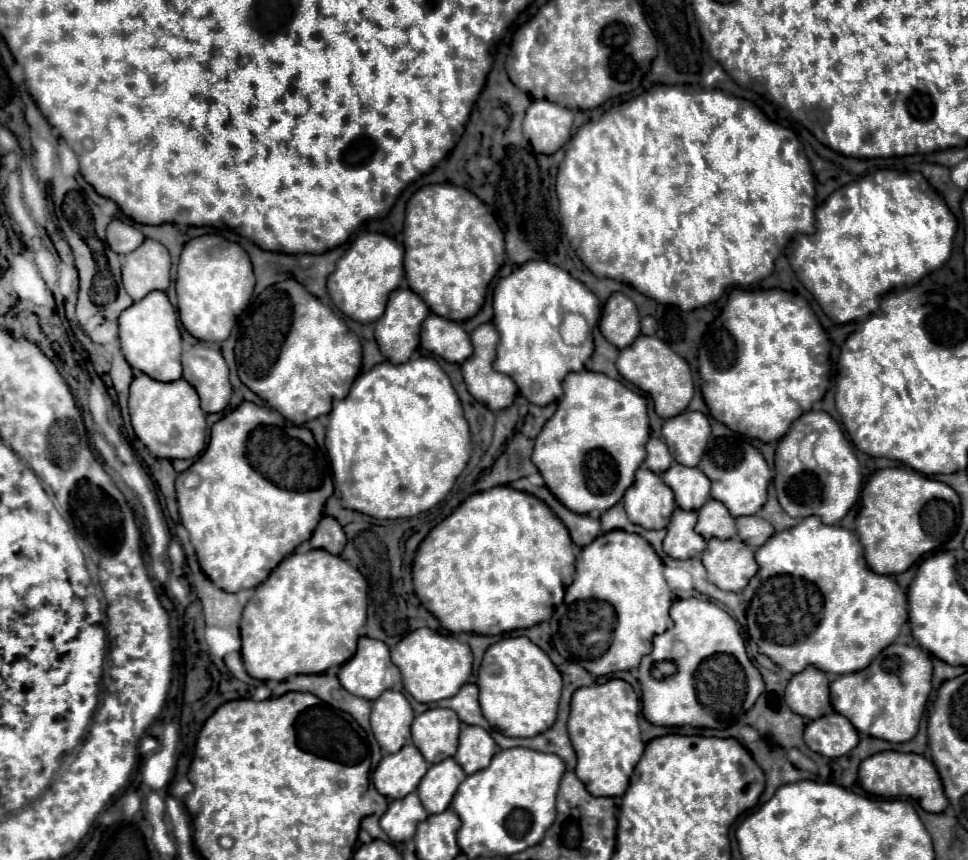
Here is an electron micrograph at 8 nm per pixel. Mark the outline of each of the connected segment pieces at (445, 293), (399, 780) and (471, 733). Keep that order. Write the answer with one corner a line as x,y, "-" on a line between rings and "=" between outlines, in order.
429,184
407,202
403,236
405,274
409,288
415,290
415,294
419,294
427,302
431,312
439,314
441,318
451,318
453,322
465,322
473,318
485,302
489,282
505,262
503,232
493,214
487,212
485,204
465,188
453,184
=
413,744
403,746
395,754
385,754
373,772
373,784
379,794
389,800
405,798
415,792
419,780
427,772
427,762
=
467,724
461,726
459,748
453,758
459,762
459,766
463,766
465,774
473,774
475,770
487,768
495,752
497,752
497,744
487,734
487,730

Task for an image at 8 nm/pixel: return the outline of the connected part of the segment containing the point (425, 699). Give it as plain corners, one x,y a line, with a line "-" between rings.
419,628
407,634
391,650
391,658
403,676
403,686
407,688
407,692
417,702
423,704
455,696
459,688
469,680
471,664
473,664
473,654
469,644
459,642
451,634
439,634
431,628

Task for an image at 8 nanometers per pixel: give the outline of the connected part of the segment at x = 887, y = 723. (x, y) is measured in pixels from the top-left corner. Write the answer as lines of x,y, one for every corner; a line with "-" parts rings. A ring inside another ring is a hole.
891,644
865,670
833,680
831,704
861,734
887,742
907,742
917,734
931,692
931,672
931,658
919,646

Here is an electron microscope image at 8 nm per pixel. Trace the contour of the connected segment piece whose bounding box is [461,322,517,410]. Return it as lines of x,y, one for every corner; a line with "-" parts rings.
489,322
489,324
481,324
477,326
473,332
471,332
471,344
475,348
473,356
469,360
465,360
461,364
461,372
463,372
463,380
467,384
467,390
469,394
485,404
487,408
491,410
503,410
503,408
509,408
517,396
517,386
515,382
511,382
511,378
507,378
505,374
499,374
497,370
493,370
493,362
495,362
495,348
497,348
497,342
499,342
499,334
495,330
495,326

